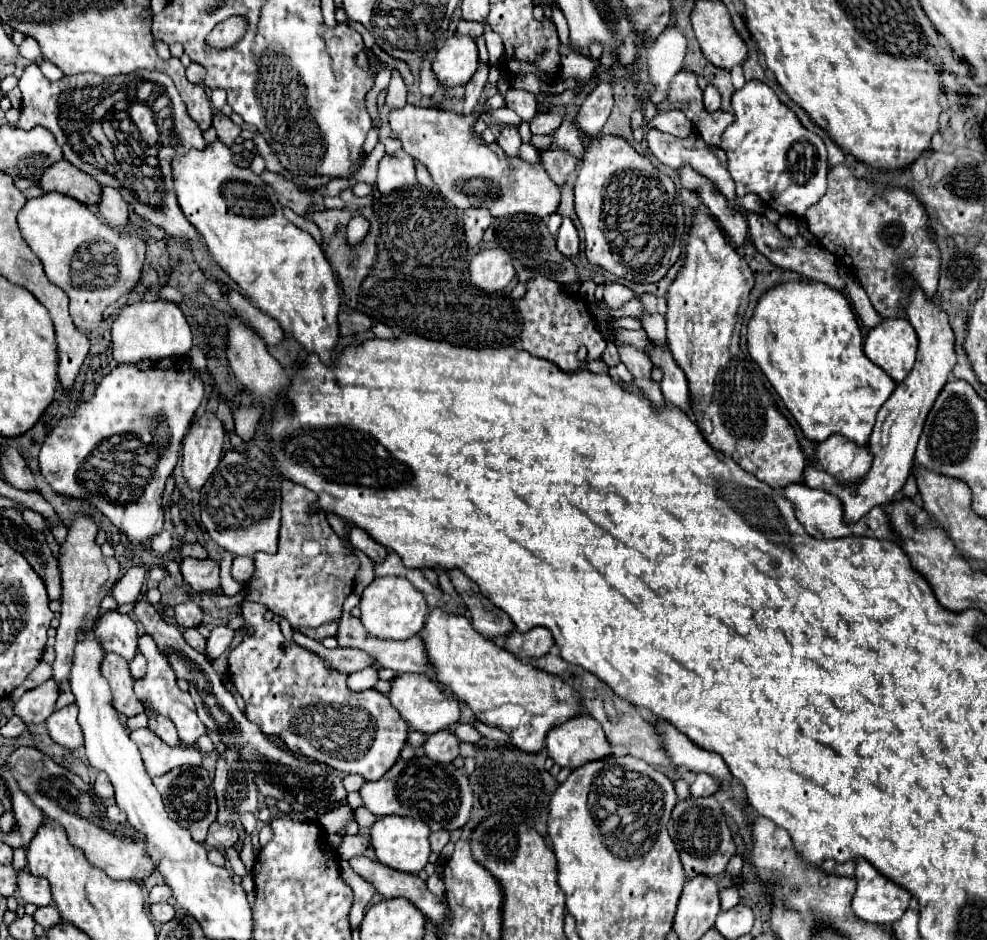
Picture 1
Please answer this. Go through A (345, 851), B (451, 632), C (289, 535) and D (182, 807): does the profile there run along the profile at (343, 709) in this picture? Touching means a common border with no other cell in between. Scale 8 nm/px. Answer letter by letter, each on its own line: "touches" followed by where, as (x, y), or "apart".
A: apart
B: apart
C: touches (257, 602)
D: apart

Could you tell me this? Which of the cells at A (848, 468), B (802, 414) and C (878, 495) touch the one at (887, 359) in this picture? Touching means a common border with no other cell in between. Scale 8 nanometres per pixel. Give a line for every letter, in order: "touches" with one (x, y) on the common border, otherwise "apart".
A: apart
B: touches (875, 363)
C: touches (916, 348)

